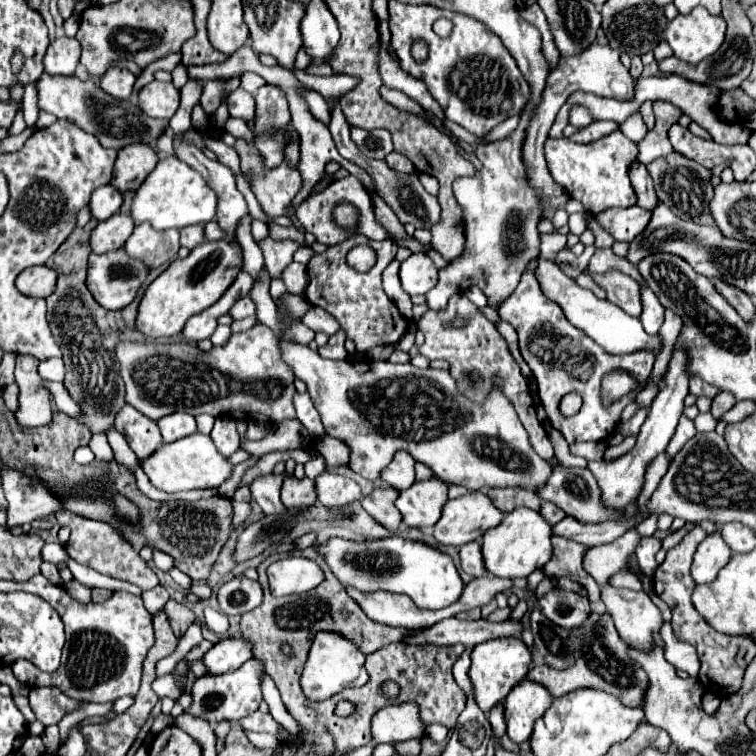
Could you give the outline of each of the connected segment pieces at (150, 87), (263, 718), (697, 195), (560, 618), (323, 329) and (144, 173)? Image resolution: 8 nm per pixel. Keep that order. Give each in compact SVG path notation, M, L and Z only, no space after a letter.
M152 81L138 91L138 107L156 119L170 119L180 105L180 91L172 83Z
M256 711L256 713L248 715L248 717L244 717L238 725L240 725L244 731L270 731L270 733L278 733L280 728L280 724L272 719L270 713L264 715L264 713L260 713L260 711Z
M676 151L652 161L650 165L646 165L646 169L654 181L654 189L658 193L658 199L666 207L670 207L672 213L676 213L678 217L682 217L686 221L694 221L700 225L714 225L714 219L710 213L710 197L714 195L714 187L710 183L710 179L712 179L710 169L698 165L692 159L682 157Z
M558 587L548 591L540 599L540 609L550 621L554 621L556 625L560 625L564 629L578 627L580 623L586 621L588 613L590 613L586 597L580 597L578 593L562 591Z
M312 307L304 317L302 317L302 323L306 327L310 327L312 331L316 333L326 333L326 335L334 335L340 325L338 321L334 321L334 317L330 317L330 313L326 313L324 309L318 309L318 307Z
M148 143L126 145L118 151L112 185L120 191L138 189L150 175L150 171L156 167L156 163L158 155Z

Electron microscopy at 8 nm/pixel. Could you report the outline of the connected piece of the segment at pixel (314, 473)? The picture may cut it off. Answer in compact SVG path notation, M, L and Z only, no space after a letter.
M322 455L314 457L314 460L306 463L306 477L311 480L314 480L320 473L325 470L325 461Z

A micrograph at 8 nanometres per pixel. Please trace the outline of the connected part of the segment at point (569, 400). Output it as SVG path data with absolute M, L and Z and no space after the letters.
M568 393L568 395L562 399L562 403L560 403L560 411L562 411L564 415L576 413L580 407L582 407L582 397L580 397L578 393Z

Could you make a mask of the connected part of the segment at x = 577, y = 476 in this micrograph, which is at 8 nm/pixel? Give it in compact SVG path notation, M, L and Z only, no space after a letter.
M556 465L554 473L548 477L546 487L536 489L538 495L544 501L552 501L556 503L560 509L566 511L566 515L582 521L582 523L598 523L598 521L612 521L612 519L624 519L622 515L614 515L610 509L606 509L600 501L600 489L598 483L594 479L594 475L590 475L590 469L578 469L578 467L562 467Z

